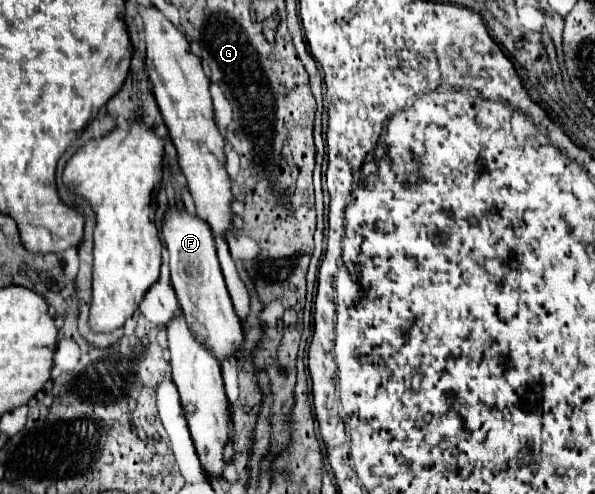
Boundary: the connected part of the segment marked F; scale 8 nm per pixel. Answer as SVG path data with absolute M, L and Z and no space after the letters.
M176 205L174 211L166 211L162 223L162 235L166 249L170 253L170 277L174 291L178 295L180 307L184 311L190 331L202 339L222 363L226 357L236 355L242 345L242 325L232 307L226 283L216 259L214 237L210 227L198 215L186 211L182 205Z

